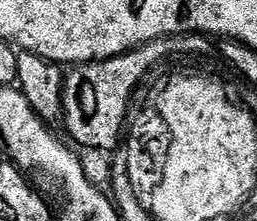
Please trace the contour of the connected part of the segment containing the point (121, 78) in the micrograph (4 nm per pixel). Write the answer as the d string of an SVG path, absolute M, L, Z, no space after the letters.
M176 35L169 39L154 39L151 43L111 59L77 64L71 70L74 72L65 76L62 85L64 128L67 133L79 143L79 148L110 151L117 143L119 146L124 135L128 108L138 91L138 83L158 63L159 54L164 50L175 50L183 53L190 51L201 56L205 52L206 43L207 40L202 37Z

